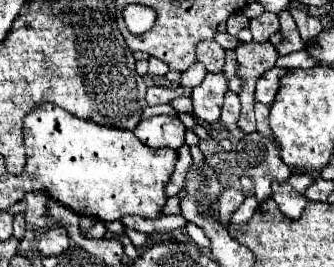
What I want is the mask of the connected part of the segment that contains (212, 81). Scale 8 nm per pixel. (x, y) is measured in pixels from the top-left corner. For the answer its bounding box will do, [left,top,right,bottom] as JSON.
[190,74,228,124]

